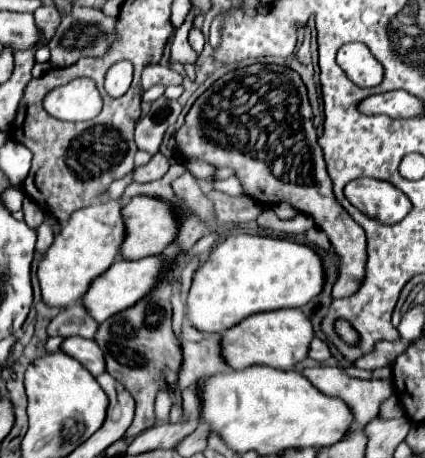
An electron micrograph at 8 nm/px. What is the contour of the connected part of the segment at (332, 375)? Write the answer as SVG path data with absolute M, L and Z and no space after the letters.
M311 367L301 371L319 391L343 399L355 413L359 427L365 427L377 413L383 399L395 393L391 379L363 381L353 379L339 367Z

